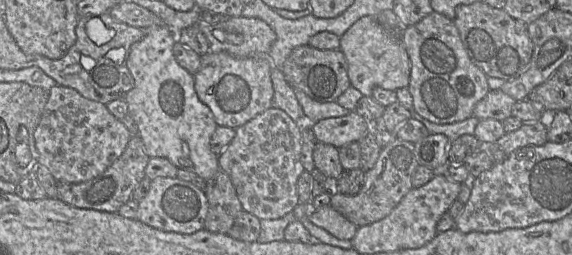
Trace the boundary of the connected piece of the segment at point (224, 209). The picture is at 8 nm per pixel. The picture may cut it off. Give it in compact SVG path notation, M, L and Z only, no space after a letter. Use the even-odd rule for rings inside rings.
M219 169L212 178L206 181L205 194L208 199L205 229L227 234L243 210L228 174Z

